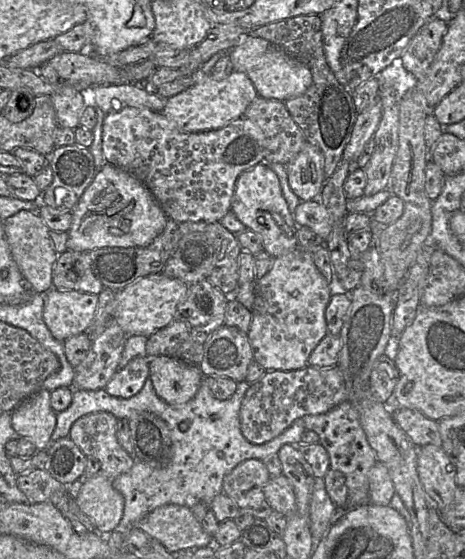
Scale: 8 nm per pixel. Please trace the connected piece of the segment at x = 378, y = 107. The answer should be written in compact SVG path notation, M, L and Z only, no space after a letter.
M378 93L378 97L376 98L375 103L370 108L367 108L364 112L357 114L357 119L351 135L351 139L343 152L342 160L349 162L350 171L358 168L357 160L360 157L366 143L369 142L371 139L373 139L376 129L380 123L381 116L382 116L382 105Z

